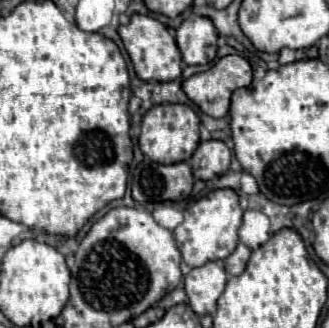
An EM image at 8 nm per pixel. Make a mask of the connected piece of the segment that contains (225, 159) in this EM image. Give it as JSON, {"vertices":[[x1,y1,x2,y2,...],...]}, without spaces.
{"vertices":[[221,140,201,142,191,158,193,176,197,180,211,180,215,176,223,176,229,170,231,152]]}

